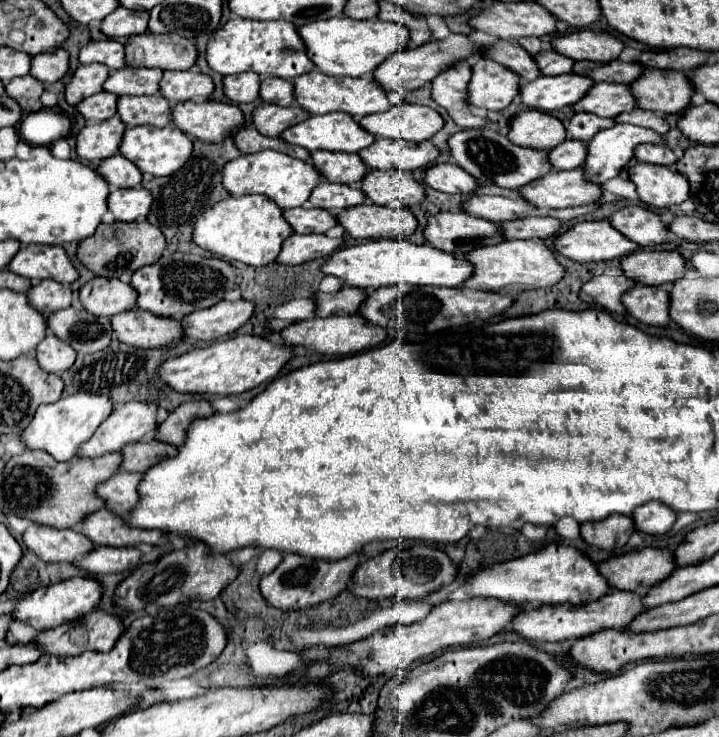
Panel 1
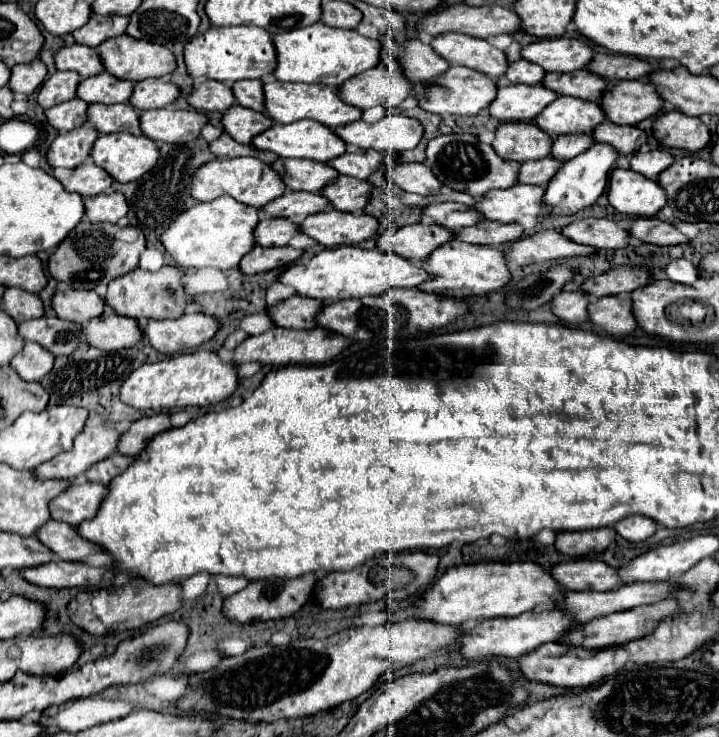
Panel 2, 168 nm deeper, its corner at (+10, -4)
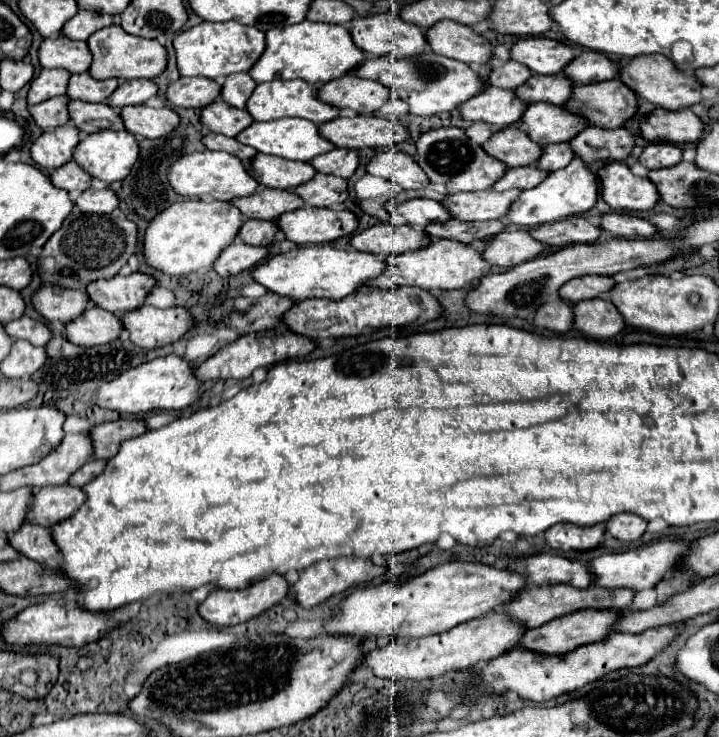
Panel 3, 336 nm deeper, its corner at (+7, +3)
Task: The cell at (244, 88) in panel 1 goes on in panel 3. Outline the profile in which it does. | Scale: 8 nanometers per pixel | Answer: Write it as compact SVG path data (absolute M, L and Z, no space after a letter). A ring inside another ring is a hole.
M181 77L167 87L167 101L175 107L199 107L213 103L221 93L221 85L203 77Z

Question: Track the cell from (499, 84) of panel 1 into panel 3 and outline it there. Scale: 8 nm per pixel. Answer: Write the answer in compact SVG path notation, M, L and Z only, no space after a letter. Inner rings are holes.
M429 49L417 57L383 55L375 59L365 59L353 73L361 79L383 83L391 91L393 99L405 101L409 105L409 113L421 117L453 111L459 107L459 103L475 97L481 89L481 79L469 65L443 55L435 55Z

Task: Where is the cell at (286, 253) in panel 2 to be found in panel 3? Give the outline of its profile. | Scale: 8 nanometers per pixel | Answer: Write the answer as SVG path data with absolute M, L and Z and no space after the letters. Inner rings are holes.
M235 239L231 245L227 245L219 257L213 263L213 271L221 277L229 277L229 275L237 275L241 271L247 271L251 267L255 267L259 261L263 261L269 255L267 247L251 247L245 245L243 241Z

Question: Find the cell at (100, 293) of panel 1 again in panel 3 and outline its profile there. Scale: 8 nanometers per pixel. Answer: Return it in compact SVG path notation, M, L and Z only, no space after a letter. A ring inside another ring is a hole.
M41 285L31 295L31 303L33 303L33 309L45 321L69 323L71 319L79 317L85 311L89 299L87 299L87 293L85 291Z

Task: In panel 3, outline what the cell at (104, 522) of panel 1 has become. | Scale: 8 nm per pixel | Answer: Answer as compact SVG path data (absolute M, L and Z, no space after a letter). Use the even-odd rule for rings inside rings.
M25 523L19 527L19 531L9 535L9 545L19 551L21 555L37 561L37 563L55 563L55 545L51 543L51 535L47 535L49 529L43 529L39 525Z

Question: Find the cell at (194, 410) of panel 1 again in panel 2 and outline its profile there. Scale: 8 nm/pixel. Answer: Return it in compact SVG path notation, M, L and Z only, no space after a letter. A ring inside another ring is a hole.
M166 412L140 418L140 420L136 420L136 422L130 426L128 432L122 434L118 452L120 452L120 454L138 456L156 434L166 432L166 430L170 430L170 428L172 428L172 422L170 422L170 414L166 414Z

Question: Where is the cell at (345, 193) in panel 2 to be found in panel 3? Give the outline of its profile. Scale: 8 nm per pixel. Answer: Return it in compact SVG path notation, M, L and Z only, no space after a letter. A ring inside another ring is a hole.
M315 175L311 181L291 189L295 195L299 195L307 205L313 207L327 207L327 205L339 205L347 199L347 181L335 179L333 175Z

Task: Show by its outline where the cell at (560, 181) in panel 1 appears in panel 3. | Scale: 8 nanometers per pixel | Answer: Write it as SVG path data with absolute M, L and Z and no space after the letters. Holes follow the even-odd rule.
M479 191L479 193L451 193L441 205L449 211L451 219L457 221L489 221L503 219L507 205L511 205L521 191Z

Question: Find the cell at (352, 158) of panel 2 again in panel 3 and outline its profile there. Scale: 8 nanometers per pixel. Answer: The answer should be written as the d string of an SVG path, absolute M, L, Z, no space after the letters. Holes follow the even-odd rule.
M333 149L329 153L317 155L311 161L311 167L317 173L325 173L325 175L335 175L335 177L343 177L349 179L359 163L357 151L347 151L347 149Z

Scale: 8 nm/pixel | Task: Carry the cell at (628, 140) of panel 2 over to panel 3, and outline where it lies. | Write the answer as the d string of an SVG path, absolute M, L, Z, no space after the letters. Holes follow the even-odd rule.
M585 127L575 139L569 141L575 157L579 157L585 163L593 163L593 161L605 161L605 159L613 159L613 161L623 161L635 141L633 135L627 129L615 129L615 131L603 131L601 127Z

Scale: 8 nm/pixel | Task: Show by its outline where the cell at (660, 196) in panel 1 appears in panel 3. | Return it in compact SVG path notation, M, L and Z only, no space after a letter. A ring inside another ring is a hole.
M611 161L597 171L601 197L611 209L649 211L659 201L655 185L647 177L637 177L623 163Z

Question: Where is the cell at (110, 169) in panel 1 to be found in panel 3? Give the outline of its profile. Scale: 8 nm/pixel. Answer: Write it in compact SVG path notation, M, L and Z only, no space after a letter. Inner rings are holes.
M69 161L63 167L55 169L49 175L49 179L55 187L71 193L71 197L77 197L81 191L89 189L89 183L91 183L91 177L79 165L75 165L75 161Z

